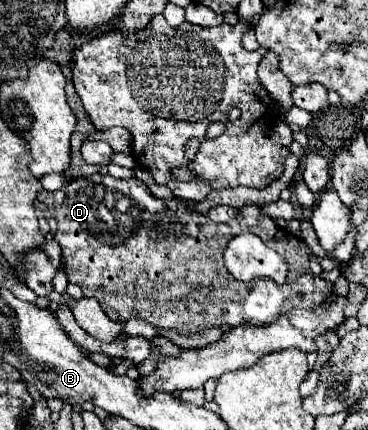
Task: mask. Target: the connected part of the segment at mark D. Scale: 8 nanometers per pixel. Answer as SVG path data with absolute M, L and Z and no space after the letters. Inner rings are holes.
M101 173L69 181L67 187L63 185L57 191L39 191L37 199L49 209L49 213L57 221L57 231L53 239L61 245L61 259L69 283L79 285L85 297L95 297L101 303L101 309L107 313L107 317L117 323L141 319L153 327L177 331L189 337L193 333L199 333L207 325L267 325L295 307L315 309L323 305L333 293L333 285L329 281L325 281L323 277L315 277L311 273L305 243L293 237L289 231L277 227L277 223L271 217L261 215L259 207L239 209L237 217L231 223L213 223L207 215L199 215L185 209L183 199L155 199L151 191L135 177L117 179ZM241 225L245 231L261 237L261 241L265 241L267 247L275 249L287 259L289 275L283 285L263 279L241 283L229 275L223 263L223 251L233 233L241 233Z

